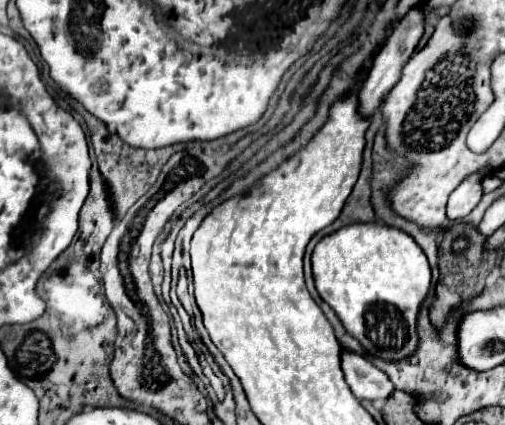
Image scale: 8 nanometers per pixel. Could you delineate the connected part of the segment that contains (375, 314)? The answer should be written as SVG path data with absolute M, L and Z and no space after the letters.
M376 221L346 225L318 241L312 253L312 271L320 297L336 311L346 331L352 333L364 349L382 359L406 359L418 347L416 317L430 289L430 265L418 243L404 231Z

